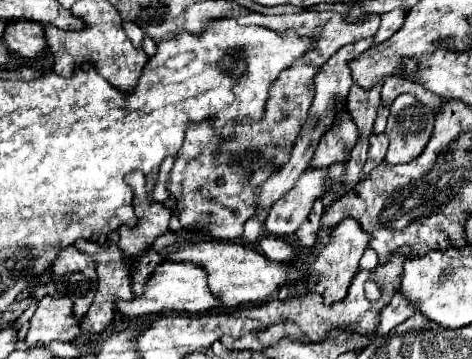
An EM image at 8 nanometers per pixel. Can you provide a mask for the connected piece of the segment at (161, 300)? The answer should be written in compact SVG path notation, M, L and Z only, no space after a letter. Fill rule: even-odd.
M164 262L160 266L156 266L156 270L152 272L152 276L148 278L144 292L134 296L132 300L118 300L116 298L116 310L126 314L126 316L150 316L150 314L158 314L164 310L176 310L176 312L190 312L190 314L200 314L206 312L210 308L218 306L216 298L212 296L212 292L208 290L206 284L206 276L202 268L196 268L194 264L176 264L176 262Z

